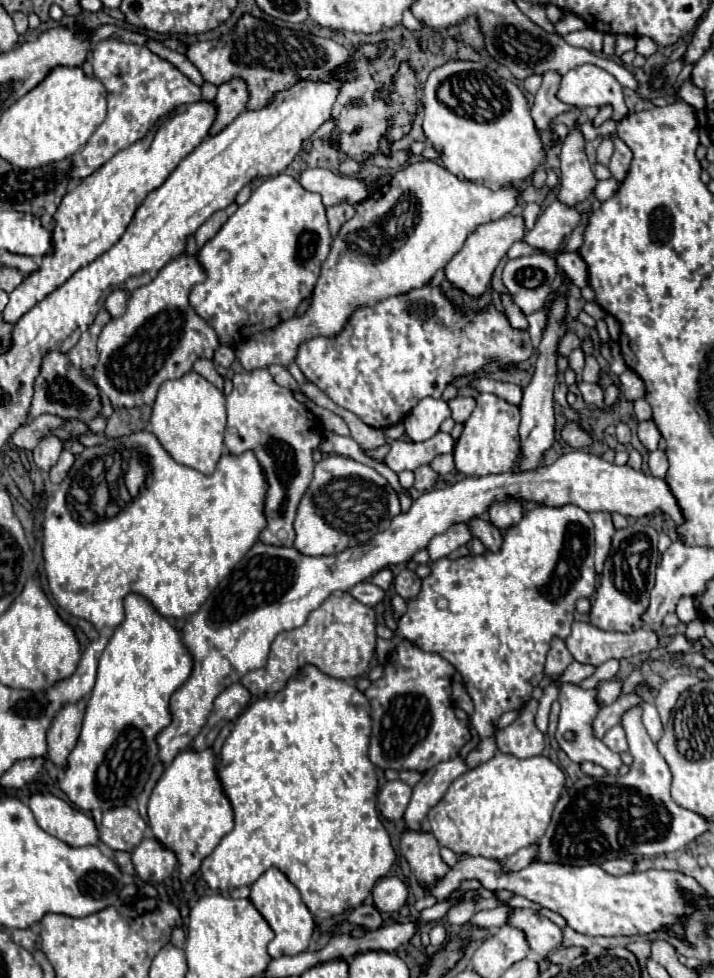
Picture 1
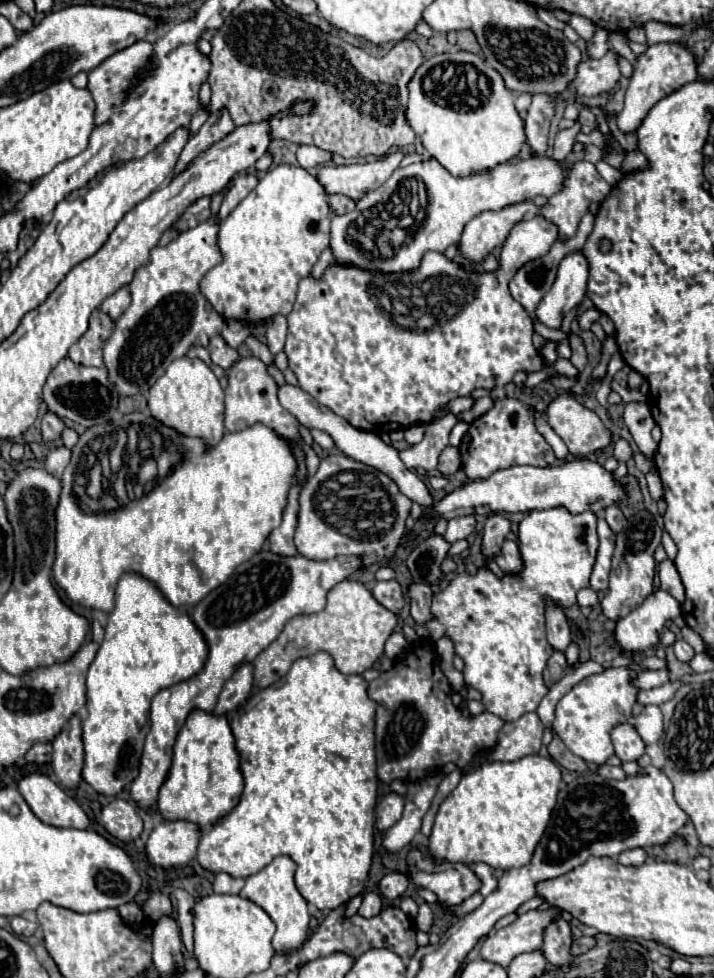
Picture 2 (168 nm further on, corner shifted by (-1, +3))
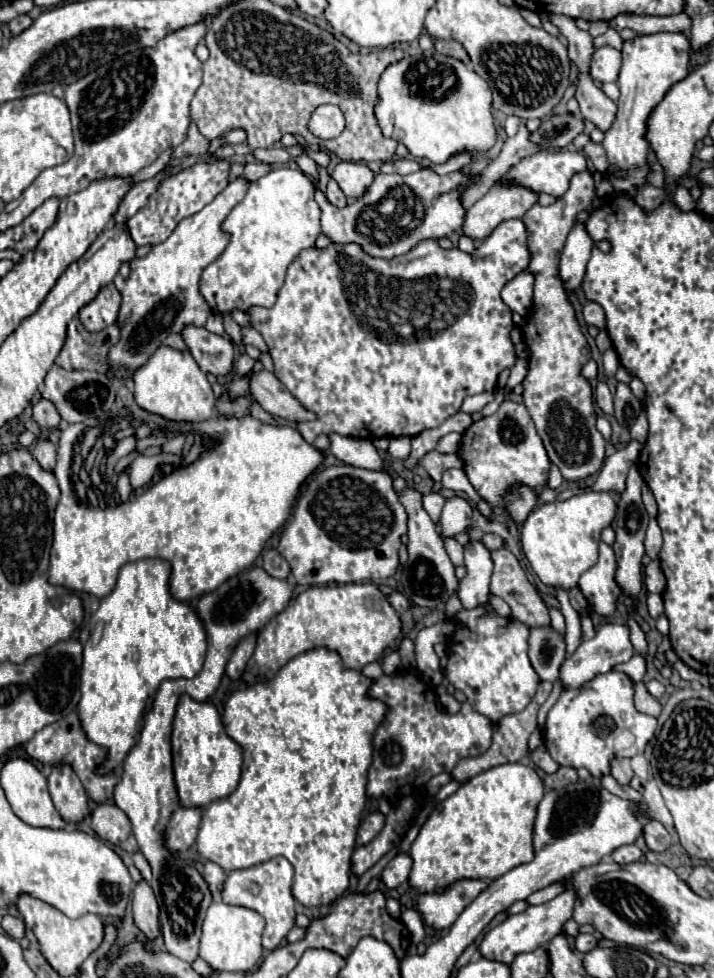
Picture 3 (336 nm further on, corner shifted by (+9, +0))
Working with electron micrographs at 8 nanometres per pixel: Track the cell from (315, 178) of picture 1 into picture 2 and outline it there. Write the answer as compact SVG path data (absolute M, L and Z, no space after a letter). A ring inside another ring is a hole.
M394 150L390 156L368 164L320 166L316 180L324 186L326 194L344 194L356 202L370 190L382 186L390 178L390 174L398 168L402 158L404 154L400 150Z

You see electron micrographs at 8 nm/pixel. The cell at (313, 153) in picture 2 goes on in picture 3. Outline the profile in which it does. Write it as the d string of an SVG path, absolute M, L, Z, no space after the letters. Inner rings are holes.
M272 147L272 149L252 149L252 157L262 161L262 163L276 163L276 165L284 165L290 161L290 155L286 149L278 149L278 147Z

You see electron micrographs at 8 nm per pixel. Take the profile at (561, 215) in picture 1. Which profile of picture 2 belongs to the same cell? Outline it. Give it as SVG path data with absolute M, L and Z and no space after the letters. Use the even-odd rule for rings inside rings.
M538 214L532 220L518 222L510 230L502 246L496 274L470 274L446 260L444 254L428 252L422 258L420 268L406 274L380 274L332 264L320 280L314 280L312 276L300 280L294 310L288 314L288 338L284 346L300 388L338 416L346 418L354 428L384 434L384 428L386 432L392 432L418 422L428 424L446 414L438 410L450 400L468 396L474 388L490 390L494 386L504 386L520 370L558 370L570 378L578 376L578 368L570 360L562 358L562 362L556 362L552 368L544 364L532 344L532 320L526 310L514 302L508 290L512 274L526 262L544 256L556 238L558 226Z

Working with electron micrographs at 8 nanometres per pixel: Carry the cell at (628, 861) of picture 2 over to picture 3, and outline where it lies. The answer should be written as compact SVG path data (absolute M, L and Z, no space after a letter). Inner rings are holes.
M622 845L620 849L616 849L612 853L612 859L620 865L626 865L626 863L634 863L634 861L640 861L642 859L642 851L636 847L636 845Z

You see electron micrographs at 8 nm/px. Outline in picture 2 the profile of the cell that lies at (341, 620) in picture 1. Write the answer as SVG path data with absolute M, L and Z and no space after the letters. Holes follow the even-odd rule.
M344 580L328 592L328 602L322 612L288 620L284 626L286 630L280 632L276 642L272 642L262 654L256 656L254 688L272 686L288 674L294 660L310 656L318 650L326 650L342 674L362 674L364 670L372 668L374 662L384 654L384 642L394 632L396 624L396 614L378 604L364 584L356 580Z

